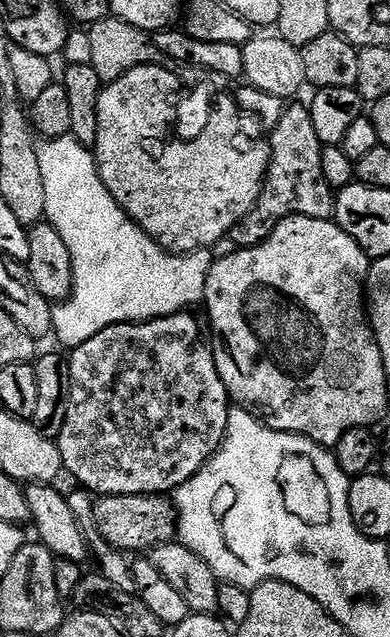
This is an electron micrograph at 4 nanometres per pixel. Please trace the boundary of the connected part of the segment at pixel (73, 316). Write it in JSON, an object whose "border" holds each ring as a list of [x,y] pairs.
{"border":[[[71,135],[46,140],[37,150],[39,171],[43,171],[43,187],[47,194],[45,216],[48,224],[63,235],[67,251],[73,260],[73,296],[53,305],[52,336],[65,351],[78,349],[87,339],[99,335],[112,325],[128,325],[130,321],[152,321],[155,317],[170,317],[190,308],[189,301],[198,300],[207,287],[207,275],[215,260],[207,249],[178,255],[152,241],[115,203],[103,179],[97,173],[97,159]]]}

